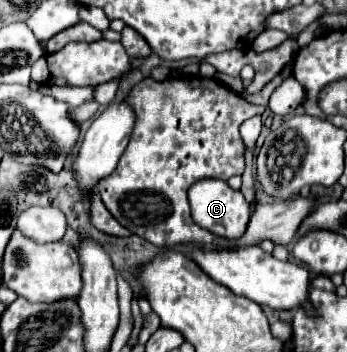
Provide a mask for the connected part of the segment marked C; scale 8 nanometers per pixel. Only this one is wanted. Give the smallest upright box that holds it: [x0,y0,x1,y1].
[188,180,250,238]

